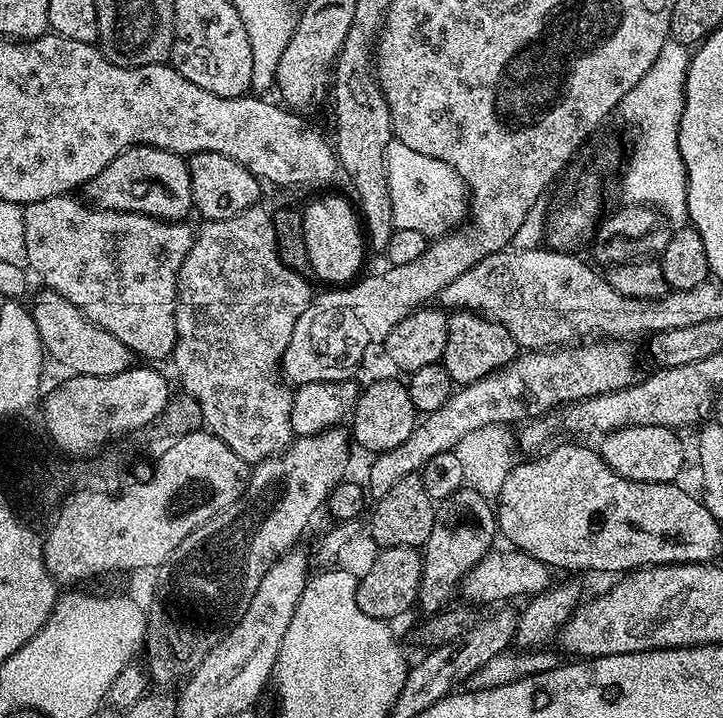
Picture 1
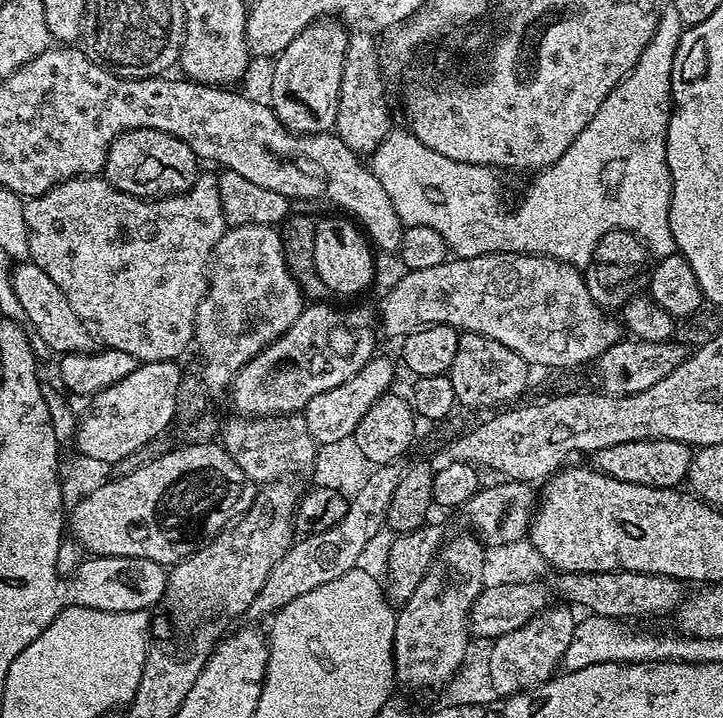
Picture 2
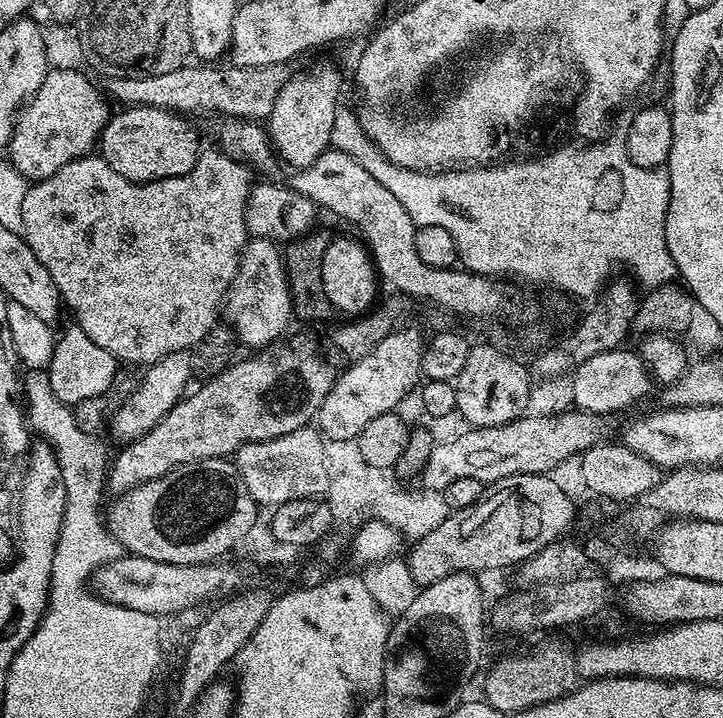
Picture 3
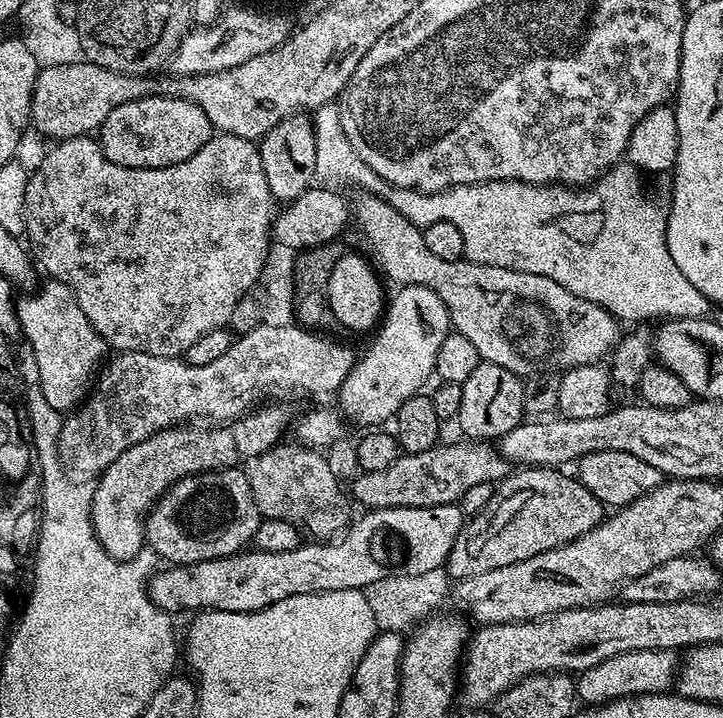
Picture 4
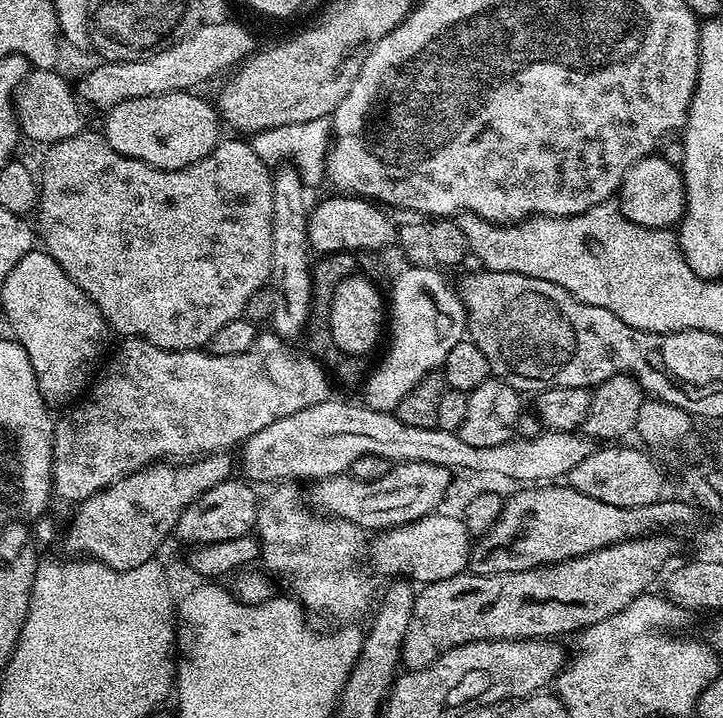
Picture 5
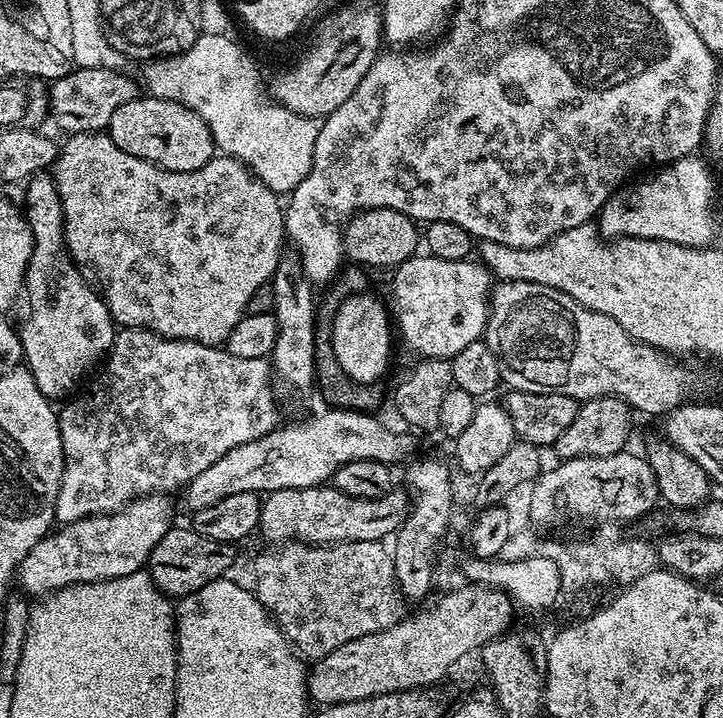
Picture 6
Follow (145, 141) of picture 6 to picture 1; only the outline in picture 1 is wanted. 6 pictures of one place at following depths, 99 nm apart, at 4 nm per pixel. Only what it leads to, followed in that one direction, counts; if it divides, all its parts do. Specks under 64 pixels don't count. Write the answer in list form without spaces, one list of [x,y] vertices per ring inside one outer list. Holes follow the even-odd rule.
[[[138,144],[118,154],[102,174],[87,184],[87,192],[87,199],[97,208],[146,214],[169,222],[183,221],[187,217],[184,215],[193,211],[187,159],[179,152],[154,148],[150,144]]]

